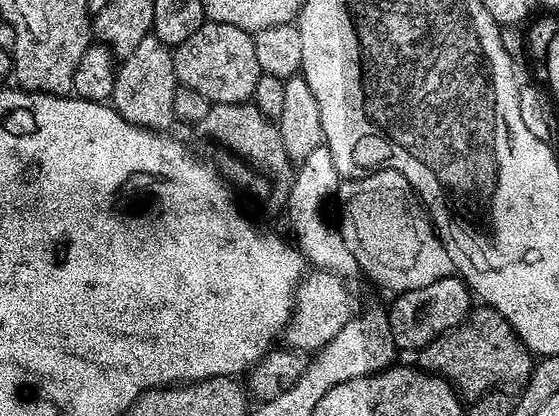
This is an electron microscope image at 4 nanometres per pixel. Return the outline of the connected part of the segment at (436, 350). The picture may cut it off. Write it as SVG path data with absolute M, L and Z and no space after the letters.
M487 307L473 308L458 327L449 329L419 350L418 357L419 368L449 381L464 399L475 399L501 387L512 387L508 385L519 386L528 380L534 364L533 354L517 337L512 324L498 315L498 311Z

